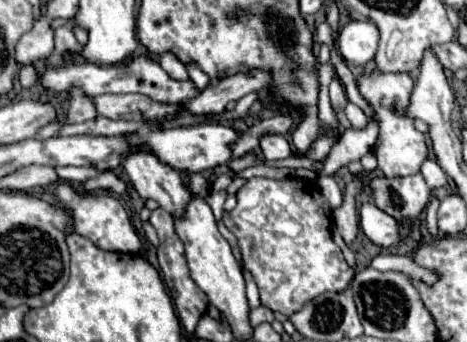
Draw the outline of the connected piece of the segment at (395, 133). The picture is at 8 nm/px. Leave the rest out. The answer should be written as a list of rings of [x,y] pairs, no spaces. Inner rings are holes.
[[[365,74],[357,80],[359,92],[367,98],[369,106],[379,118],[379,136],[375,144],[375,156],[379,170],[385,176],[409,176],[417,174],[423,160],[427,158],[427,144],[425,136],[413,128],[411,118],[401,118],[403,110],[407,108],[407,100],[413,92],[413,80],[407,74]]]

